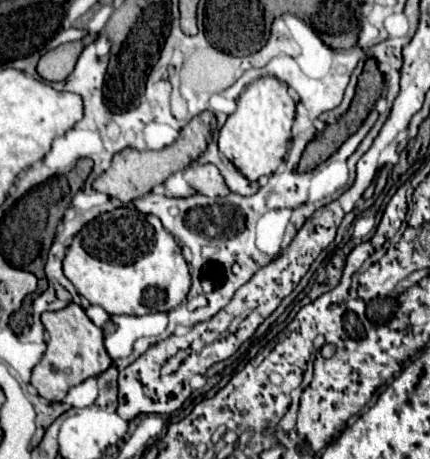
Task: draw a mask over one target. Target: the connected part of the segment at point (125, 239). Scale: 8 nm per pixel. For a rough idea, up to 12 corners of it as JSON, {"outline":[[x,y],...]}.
{"outline":[[128,207],[84,225],[64,275],[110,315],[178,307],[182,247]]}

